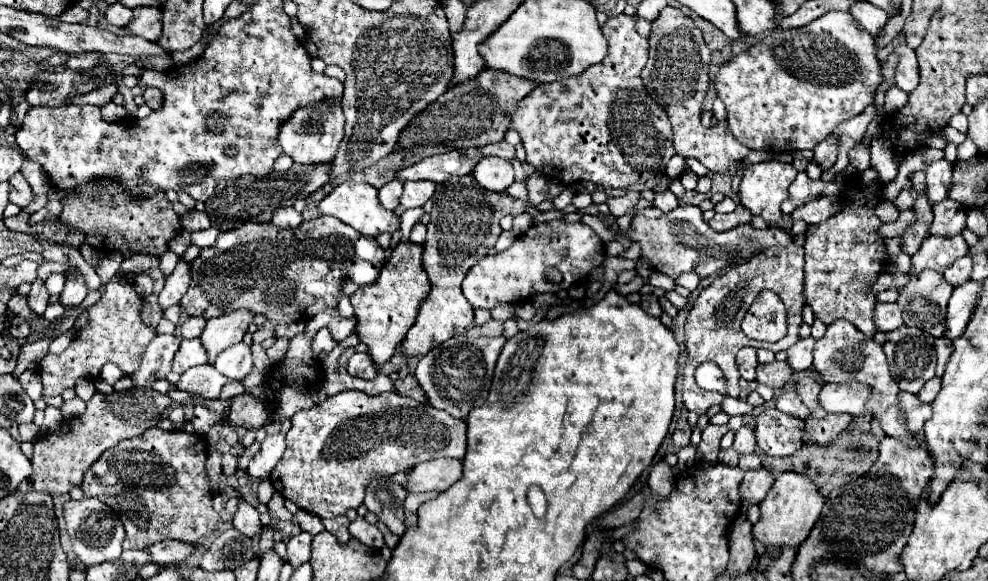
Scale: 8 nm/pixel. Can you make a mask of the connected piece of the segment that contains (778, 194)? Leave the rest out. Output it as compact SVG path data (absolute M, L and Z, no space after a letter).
M777 160L751 164L745 168L739 184L739 202L749 208L753 216L777 224L783 218L781 202L789 196L789 184L795 176L795 166Z

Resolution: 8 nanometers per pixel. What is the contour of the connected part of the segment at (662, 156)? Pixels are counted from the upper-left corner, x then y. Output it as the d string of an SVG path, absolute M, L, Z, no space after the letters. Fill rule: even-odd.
M627 14L613 16L603 26L603 34L609 44L607 56L579 76L571 76L561 82L539 84L517 104L511 128L515 128L523 140L527 164L531 164L547 180L559 182L563 186L593 182L603 188L627 190L633 184L643 184L665 174L667 162L675 154L673 128L667 112L651 100L643 86L641 70L647 64L649 42L637 34L635 18Z

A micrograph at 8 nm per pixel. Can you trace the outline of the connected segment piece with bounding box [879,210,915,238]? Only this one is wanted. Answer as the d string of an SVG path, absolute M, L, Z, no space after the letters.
M905 210L905 212L901 212L901 216L897 218L897 222L883 222L883 224L879 226L879 234L881 234L883 238L901 236L903 230L907 228L907 224L909 224L911 220L915 220L915 214L913 214L911 210Z

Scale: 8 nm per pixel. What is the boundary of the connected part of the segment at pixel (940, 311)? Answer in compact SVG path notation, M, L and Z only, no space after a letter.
M909 272L909 282L899 288L897 298L897 306L903 312L905 324L923 328L927 334L941 338L943 332L937 332L937 320L945 320L951 290L953 286L943 278L941 272Z

